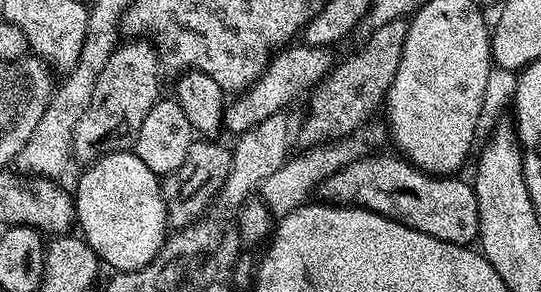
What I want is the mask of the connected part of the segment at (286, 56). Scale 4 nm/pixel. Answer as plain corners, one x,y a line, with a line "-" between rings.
288,45
277,50
268,60
268,67
245,91
239,92
236,99
224,108
224,127
233,131
233,136
239,137
244,132
257,127
266,117
274,117
274,113
291,108
292,102
299,95
307,96
313,90
316,82
329,74
333,68
333,48
331,46
309,47
305,45

